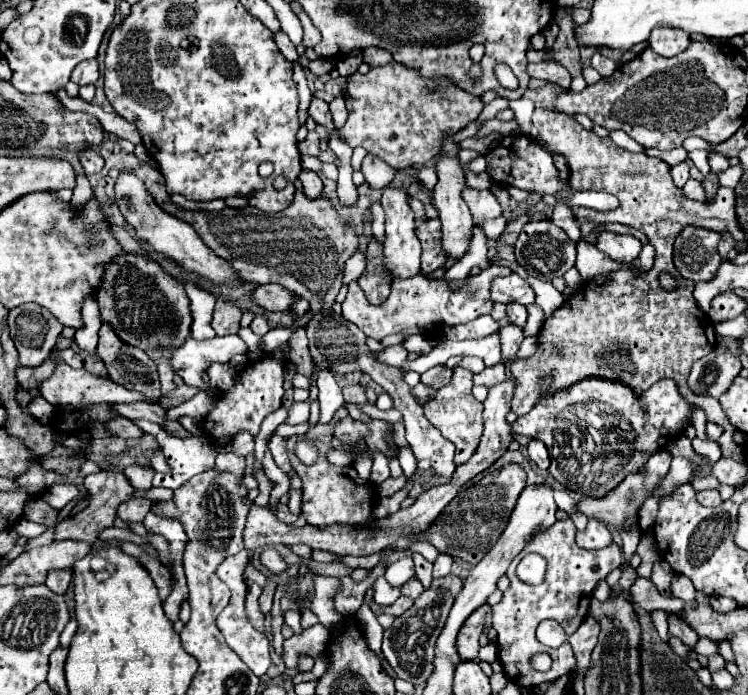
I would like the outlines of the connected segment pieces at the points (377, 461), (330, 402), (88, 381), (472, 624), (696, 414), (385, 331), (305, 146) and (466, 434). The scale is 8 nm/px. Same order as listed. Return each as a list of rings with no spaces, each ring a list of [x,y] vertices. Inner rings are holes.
[[[367,448],[367,454],[373,460],[373,474],[371,474],[371,484],[379,486],[381,482],[385,482],[389,478],[389,458],[381,452],[371,452]]]
[[[331,370],[319,372],[317,388],[319,388],[319,422],[317,424],[327,424],[333,420],[335,412],[345,404],[345,400]]]
[[[51,356],[51,360],[55,362],[55,372],[47,380],[43,380],[39,384],[39,394],[47,402],[51,402],[53,406],[67,406],[67,408],[79,410],[83,406],[93,406],[93,404],[103,404],[103,402],[109,402],[109,404],[117,404],[117,402],[143,402],[143,396],[139,392],[125,390],[123,386],[111,382],[109,378],[91,374],[91,372],[87,372],[83,368],[81,370],[75,370],[75,368],[71,368],[59,356]]]
[[[481,606],[479,610],[475,610],[465,624],[461,626],[459,634],[457,634],[457,650],[459,650],[459,658],[461,660],[475,660],[477,652],[479,652],[479,636],[483,632],[483,622],[485,622],[485,614],[491,610],[491,606]]]
[[[693,408],[693,426],[697,430],[697,438],[701,438],[701,440],[709,440],[707,432],[705,432],[705,424],[707,424],[705,412],[701,408]]]
[[[492,265],[487,270],[481,270],[481,274],[477,274],[477,276],[469,276],[467,284],[455,292],[443,280],[429,280],[423,274],[417,274],[407,280],[395,280],[391,286],[391,296],[377,306],[365,298],[363,290],[357,286],[357,282],[351,282],[347,298],[343,302],[343,318],[357,324],[369,338],[373,338],[377,342],[381,342],[389,334],[399,334],[405,328],[411,328],[417,324],[425,326],[429,332],[437,324],[447,324],[447,326],[465,324],[465,322],[471,322],[471,320],[491,312],[491,308],[493,308],[493,300],[489,296],[491,282],[497,277],[505,277],[511,273],[512,271],[508,267]]]
[[[309,132],[307,140],[299,144],[301,155],[317,156],[319,154],[319,138],[316,132]]]
[[[457,366],[455,372],[453,372],[453,378],[451,378],[451,384],[443,386],[437,394],[437,398],[433,402],[427,402],[423,406],[425,410],[425,416],[427,420],[447,438],[455,444],[457,448],[457,454],[455,454],[455,464],[465,464],[475,448],[479,446],[479,440],[481,440],[481,434],[483,434],[483,404],[477,402],[471,394],[471,388],[473,388],[473,372],[467,370],[467,368],[461,368]]]

